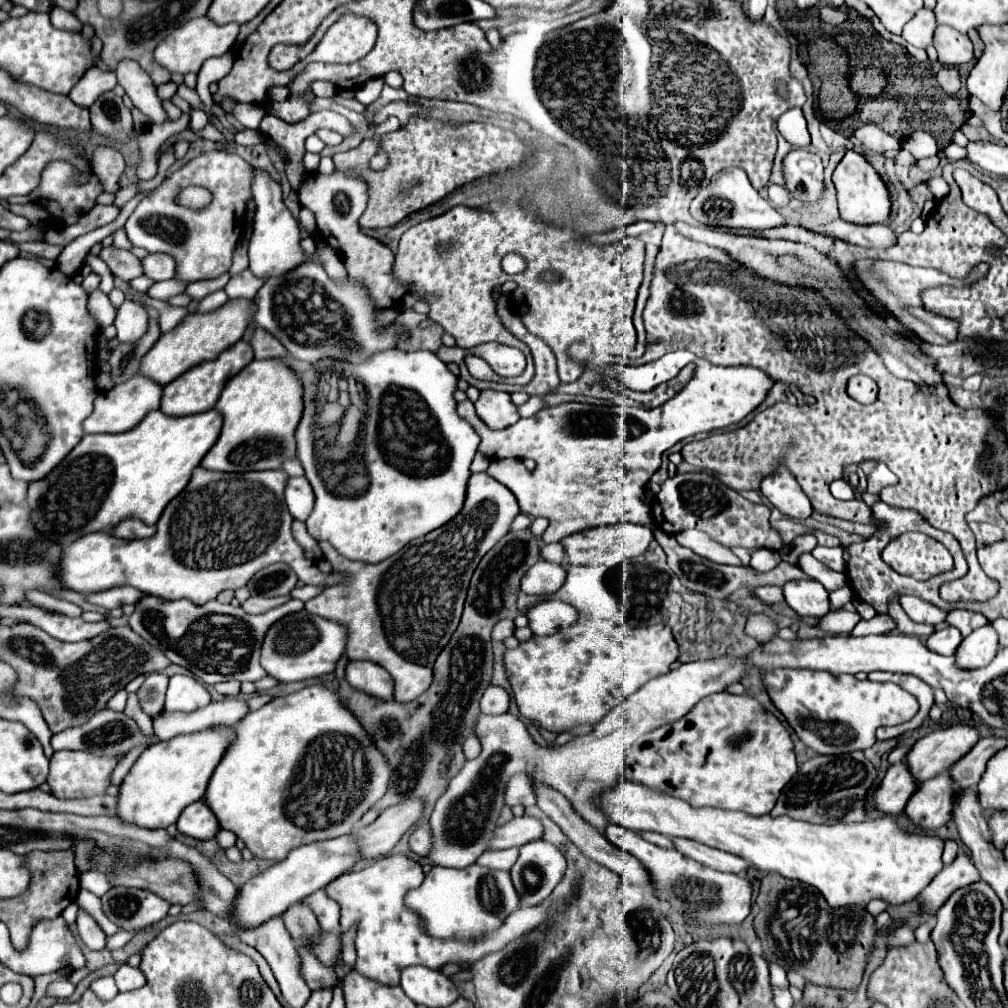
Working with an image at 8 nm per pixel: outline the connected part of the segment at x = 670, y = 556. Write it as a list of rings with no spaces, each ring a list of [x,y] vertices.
[[[655,529],[653,531],[653,537],[655,541],[663,547],[663,551],[667,553],[667,563],[671,567],[671,571],[679,577],[679,581],[695,591],[695,593],[701,593],[701,595],[707,595],[707,597],[717,597],[717,599],[727,599],[733,591],[737,591],[739,587],[759,587],[759,585],[783,585],[791,579],[805,579],[807,575],[799,569],[799,565],[791,565],[787,561],[781,561],[773,571],[769,573],[757,573],[753,569],[745,569],[745,567],[733,567],[733,565],[719,565],[719,563],[713,563],[705,557],[699,557],[697,553],[693,553],[691,549],[687,547],[681,547],[677,543],[677,539],[661,529]]]

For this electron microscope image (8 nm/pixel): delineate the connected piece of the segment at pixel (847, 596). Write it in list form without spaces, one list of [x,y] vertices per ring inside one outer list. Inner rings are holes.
[[[845,585],[845,587],[831,592],[829,598],[832,609],[837,610],[842,608],[846,603],[852,601],[853,591],[849,585]]]

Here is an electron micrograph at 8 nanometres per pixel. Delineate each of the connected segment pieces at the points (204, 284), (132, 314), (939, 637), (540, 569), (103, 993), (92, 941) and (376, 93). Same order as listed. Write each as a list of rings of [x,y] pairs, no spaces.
[[[229,273],[223,277],[217,277],[213,281],[201,281],[201,283],[189,283],[185,287],[185,293],[191,297],[191,301],[201,301],[203,297],[207,297],[209,293],[215,293],[219,289],[223,289],[229,281]]]
[[[125,299],[125,303],[117,309],[115,323],[119,343],[135,345],[149,329],[149,315],[145,307],[133,299]]]
[[[945,627],[943,631],[933,633],[927,643],[929,647],[933,647],[933,651],[941,653],[941,655],[955,655],[955,649],[959,647],[959,643],[963,640],[963,636],[955,627]]]
[[[539,559],[521,579],[521,591],[529,595],[551,595],[565,581],[565,567]]]
[[[107,975],[107,977],[99,977],[99,979],[95,979],[93,983],[91,983],[91,991],[95,991],[101,999],[113,999],[119,991],[117,991],[117,985],[115,985],[115,981],[113,981],[113,977],[111,975]]]
[[[79,909],[79,913],[77,913],[77,927],[79,927],[79,935],[81,935],[83,943],[89,949],[105,949],[107,935],[95,923],[95,919],[87,911],[83,911],[83,909]]]
[[[382,77],[366,81],[356,92],[356,99],[365,106],[370,105],[378,99],[384,86]]]

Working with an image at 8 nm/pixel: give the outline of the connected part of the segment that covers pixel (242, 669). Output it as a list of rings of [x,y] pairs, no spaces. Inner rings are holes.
[[[145,595],[135,603],[135,611],[129,617],[129,627],[137,631],[143,639],[161,647],[165,655],[189,669],[203,683],[215,685],[221,681],[259,681],[267,673],[259,665],[261,639],[265,637],[265,629],[269,629],[277,619],[301,611],[303,601],[291,599],[285,605],[271,609],[261,615],[249,615],[241,607],[223,605],[219,601],[207,601],[205,605],[195,605],[189,599],[165,601],[155,595]],[[211,615],[225,615],[223,625],[211,625]]]

